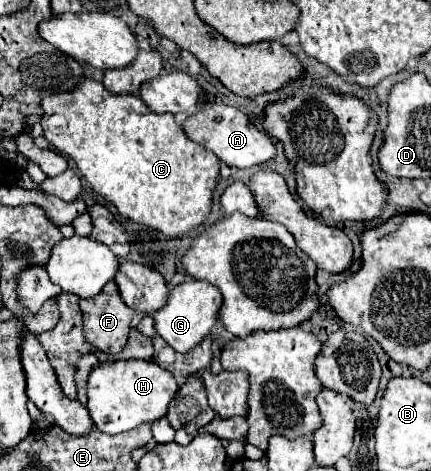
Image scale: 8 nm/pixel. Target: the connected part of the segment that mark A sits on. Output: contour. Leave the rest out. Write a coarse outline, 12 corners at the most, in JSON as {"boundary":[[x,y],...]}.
{"boundary":[[205,104],[183,122],[193,142],[227,166],[275,156],[275,142],[245,112]]}

